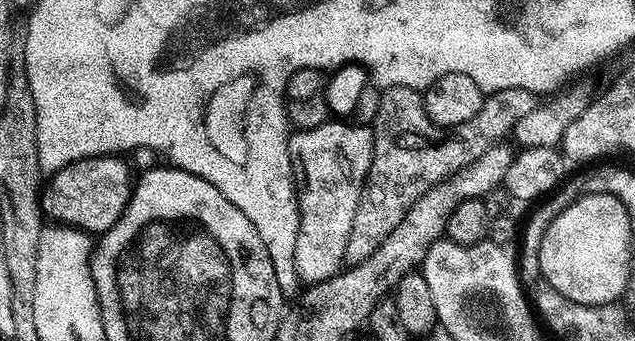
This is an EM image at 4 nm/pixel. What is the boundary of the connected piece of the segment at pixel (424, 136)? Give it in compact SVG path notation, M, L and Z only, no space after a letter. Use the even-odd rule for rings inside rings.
M406 86L383 89L372 134L372 161L362 190L362 198L358 202L358 211L354 214L354 226L350 226L350 239L346 241L345 265L351 266L370 258L370 254L374 254L374 250L378 250L378 246L386 242L390 230L394 230L394 226L398 226L398 222L406 218L406 210L410 210L410 206L414 206L414 202L418 202L418 198L426 194L426 190L430 190L447 176L454 175L458 169L465 168L470 162L486 154L488 148L503 141L504 135L508 136L518 121L526 118L526 114L530 114L530 110L537 107L537 93L525 88L498 90L485 95L482 110L478 110L478 114L470 118L470 122L462 122L453 128L439 128L426 114L424 97L417 89Z

